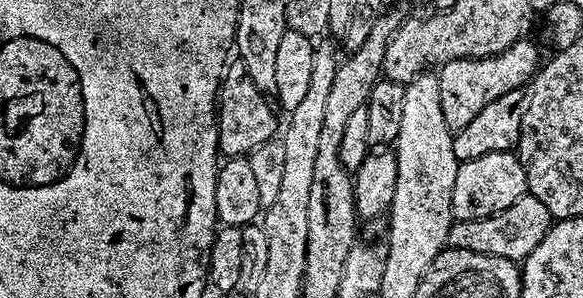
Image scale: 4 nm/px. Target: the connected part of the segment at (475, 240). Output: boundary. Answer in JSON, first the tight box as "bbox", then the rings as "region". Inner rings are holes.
{"bbox":[448,193,552,263],"region":[[[526,193],[516,200],[516,204],[511,204],[509,208],[504,208],[504,212],[493,214],[480,220],[468,220],[460,222],[451,221],[448,232],[448,243],[453,249],[467,250],[468,252],[484,252],[488,256],[504,256],[508,260],[521,263],[526,258],[540,240],[549,232],[552,225],[552,215],[536,196]]]}

